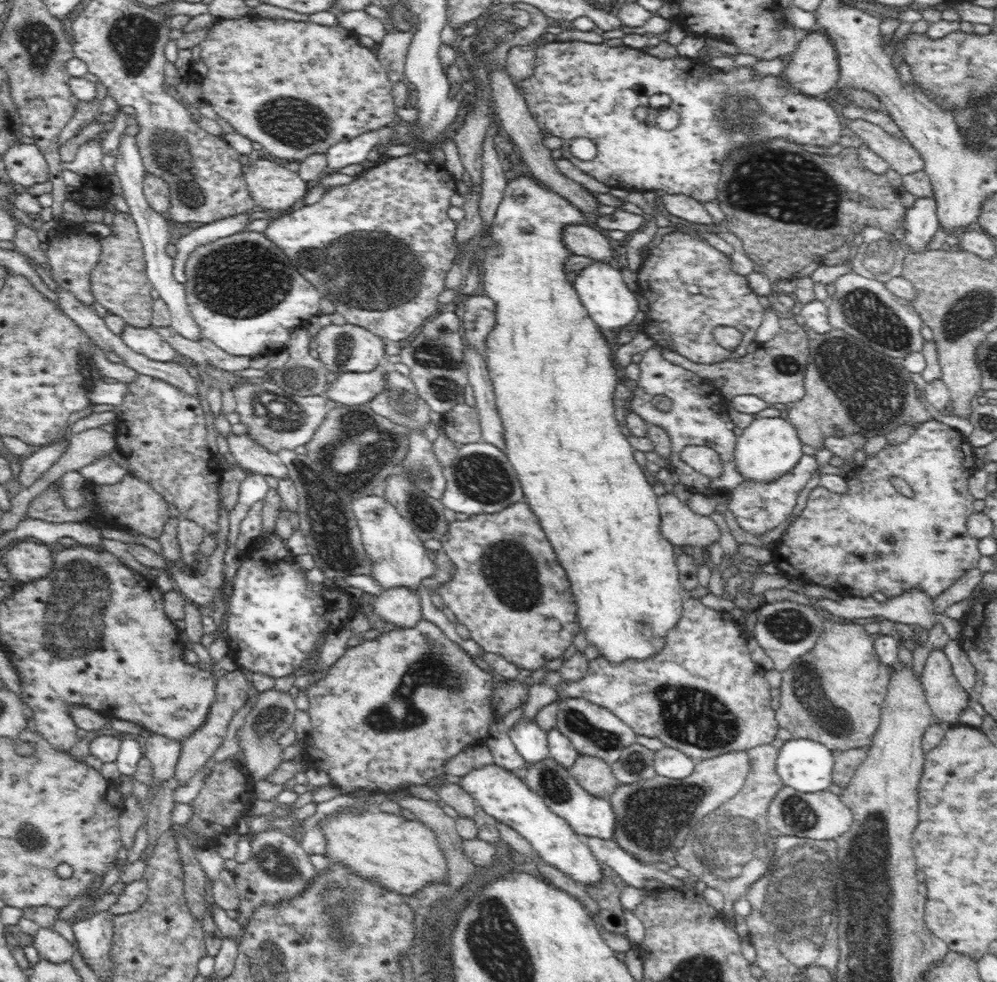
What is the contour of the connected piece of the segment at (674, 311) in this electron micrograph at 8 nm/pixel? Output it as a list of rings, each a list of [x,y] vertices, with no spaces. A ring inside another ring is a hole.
[[[672,232],[658,240],[648,256],[643,260],[638,272],[638,292],[649,302],[646,311],[646,334],[655,340],[655,344],[664,349],[677,352],[698,364],[712,364],[732,357],[740,358],[748,352],[748,346],[755,342],[756,329],[762,322],[764,306],[760,304],[758,295],[749,287],[747,278],[730,269],[728,255],[714,248],[706,240],[694,234]],[[732,326],[743,333],[742,342],[736,350],[726,350],[716,344],[713,336],[714,328]]]

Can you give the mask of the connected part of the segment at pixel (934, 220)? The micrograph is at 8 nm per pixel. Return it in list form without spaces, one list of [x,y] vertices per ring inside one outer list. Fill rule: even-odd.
[[[934,196],[932,197],[917,197],[914,205],[907,208],[906,215],[906,235],[904,243],[911,247],[912,253],[921,253],[926,251],[926,245],[932,242],[936,232],[939,228],[939,220],[937,217],[937,202]]]

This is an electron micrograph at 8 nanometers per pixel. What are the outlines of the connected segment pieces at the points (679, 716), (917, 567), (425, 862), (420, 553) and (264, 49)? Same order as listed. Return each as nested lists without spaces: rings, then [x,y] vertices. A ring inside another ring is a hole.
[[[686,598],[677,623],[667,632],[665,646],[647,659],[610,663],[598,655],[589,662],[587,673],[573,681],[560,681],[558,698],[583,698],[603,706],[628,724],[640,736],[659,738],[666,747],[678,749],[697,760],[714,758],[770,744],[778,734],[779,723],[770,704],[770,684],[748,651],[750,634],[738,621],[724,620],[722,611],[706,607],[700,599]]]
[[[936,419],[924,421],[913,430],[912,434],[908,436],[908,440],[898,445],[886,446],[876,455],[867,456],[866,462],[861,467],[853,468],[846,478],[849,492],[846,492],[845,495],[838,495],[838,492],[831,492],[820,486],[814,488],[808,496],[808,502],[806,502],[806,508],[802,510],[802,514],[792,521],[791,525],[788,525],[781,538],[775,542],[772,550],[772,561],[784,576],[799,578],[809,584],[830,588],[846,597],[870,597],[874,592],[882,592],[887,597],[898,597],[900,594],[907,592],[908,589],[918,588],[926,593],[926,596],[932,597],[933,600],[964,576],[969,569],[977,568],[978,560],[981,557],[980,551],[978,551],[979,539],[970,536],[967,531],[967,520],[970,514],[976,514],[973,506],[975,500],[968,489],[968,479],[975,474],[975,466],[974,447],[968,443],[962,433]],[[894,477],[904,480],[914,492],[910,492],[910,496],[899,495],[890,483],[890,480],[894,480]]]
[[[377,809],[368,810],[362,814],[335,812],[324,820],[320,820],[320,829],[324,831],[324,837],[326,837],[325,855],[330,862],[342,863],[352,868],[356,874],[364,876],[364,879],[372,879],[378,885],[398,894],[414,894],[426,884],[443,882],[449,872],[448,863],[436,833],[418,819],[408,820],[402,815],[385,813]]]
[[[372,495],[354,499],[352,509],[362,535],[366,558],[371,560],[370,576],[383,586],[383,590],[410,587],[417,592],[422,580],[434,576],[437,568],[426,555],[424,541],[418,538],[408,520],[386,498]]]
[[[247,15],[240,20],[222,19],[209,31],[209,35],[201,43],[202,62],[207,66],[207,73],[200,83],[202,87],[202,97],[212,110],[229,122],[236,132],[246,136],[254,142],[259,142],[263,150],[277,156],[280,159],[299,162],[309,154],[326,154],[327,150],[338,143],[348,142],[356,136],[366,132],[390,125],[396,116],[396,106],[392,95],[394,83],[388,78],[385,68],[381,65],[377,55],[374,55],[368,47],[360,45],[356,34],[346,31],[340,26],[320,26],[314,22],[292,22],[282,18],[260,18],[254,15]]]

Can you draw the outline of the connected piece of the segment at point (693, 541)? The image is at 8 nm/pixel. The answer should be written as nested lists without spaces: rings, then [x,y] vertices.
[[[667,493],[657,498],[660,530],[678,549],[684,545],[699,546],[706,550],[712,542],[718,541],[720,530],[708,516],[699,516],[690,510],[687,503]]]

